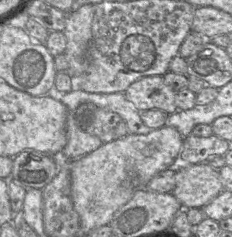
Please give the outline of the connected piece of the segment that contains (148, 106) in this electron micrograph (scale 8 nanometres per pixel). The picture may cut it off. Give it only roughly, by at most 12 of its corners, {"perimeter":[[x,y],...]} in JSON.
{"perimeter":[[163,76],[143,77],[124,93],[140,112],[177,111]]}

